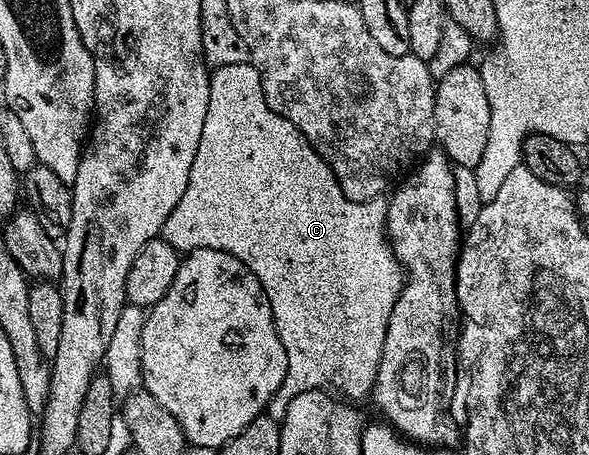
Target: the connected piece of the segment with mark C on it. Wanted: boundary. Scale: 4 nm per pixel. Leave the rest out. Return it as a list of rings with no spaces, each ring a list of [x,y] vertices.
[[[250,62],[236,63],[210,72],[209,106],[207,107],[207,120],[203,122],[203,135],[199,139],[199,151],[195,151],[195,163],[191,163],[187,191],[183,191],[183,199],[175,203],[175,211],[167,215],[167,223],[161,228],[161,237],[182,255],[190,253],[192,249],[214,249],[235,255],[235,259],[239,259],[239,263],[246,265],[259,279],[271,303],[279,343],[283,343],[283,351],[287,351],[287,375],[283,375],[283,383],[279,391],[275,391],[275,395],[267,406],[268,416],[274,417],[278,423],[284,419],[291,399],[295,399],[295,395],[303,395],[312,389],[330,389],[338,394],[341,392],[345,396],[342,398],[353,403],[358,403],[357,401],[363,400],[364,397],[366,400],[372,394],[383,355],[383,343],[387,335],[391,311],[399,299],[401,286],[407,280],[389,245],[389,238],[385,231],[386,208],[386,202],[381,199],[353,201],[347,195],[343,195],[343,187],[339,187],[328,163],[314,151],[308,139],[291,122],[283,119],[283,115],[279,115],[269,106],[263,95],[261,76],[253,64]]]

